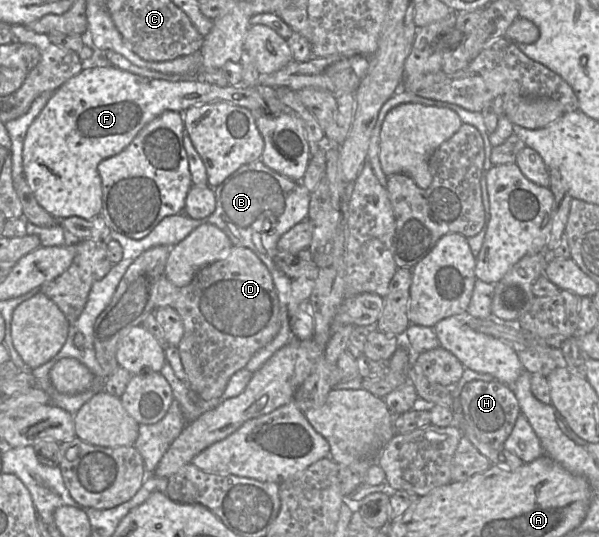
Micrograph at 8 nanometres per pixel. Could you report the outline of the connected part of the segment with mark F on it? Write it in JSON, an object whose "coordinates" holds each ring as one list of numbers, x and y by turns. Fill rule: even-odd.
{"coordinates":[[113,65,87,68,60,86,29,126,22,151,24,178,38,204,58,221,68,217,95,218,102,208,102,185,97,170,101,161,123,151,148,123,165,111,184,113,191,107,214,102,227,102,247,108,255,117,276,118,295,113,279,100,275,88,268,86,244,87,238,84,218,87,201,79,150,79]]}

